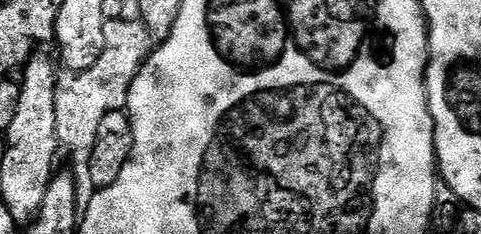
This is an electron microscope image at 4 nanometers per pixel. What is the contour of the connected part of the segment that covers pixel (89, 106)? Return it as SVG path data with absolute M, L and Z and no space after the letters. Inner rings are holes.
M111 17L104 24L104 52L100 52L100 60L96 60L96 64L92 64L92 68L87 70L80 70L77 72L67 73L65 76L59 77L58 87L56 88L56 132L58 133L58 145L63 151L66 150L70 153L70 166L69 169L72 171L74 176L74 183L78 185L76 188L76 196L78 197L79 207L86 207L89 202L94 201L94 195L96 193L94 185L92 184L92 175L88 173L88 160L92 160L92 148L96 144L96 132L100 129L100 120L104 120L104 116L108 116L108 112L116 112L117 110L126 110L128 103L131 101L130 89L132 84L136 80L136 76L140 72L140 68L146 62L146 59L150 57L152 51L155 49L156 43L151 38L148 28L140 20L134 22L130 18L114 18Z

